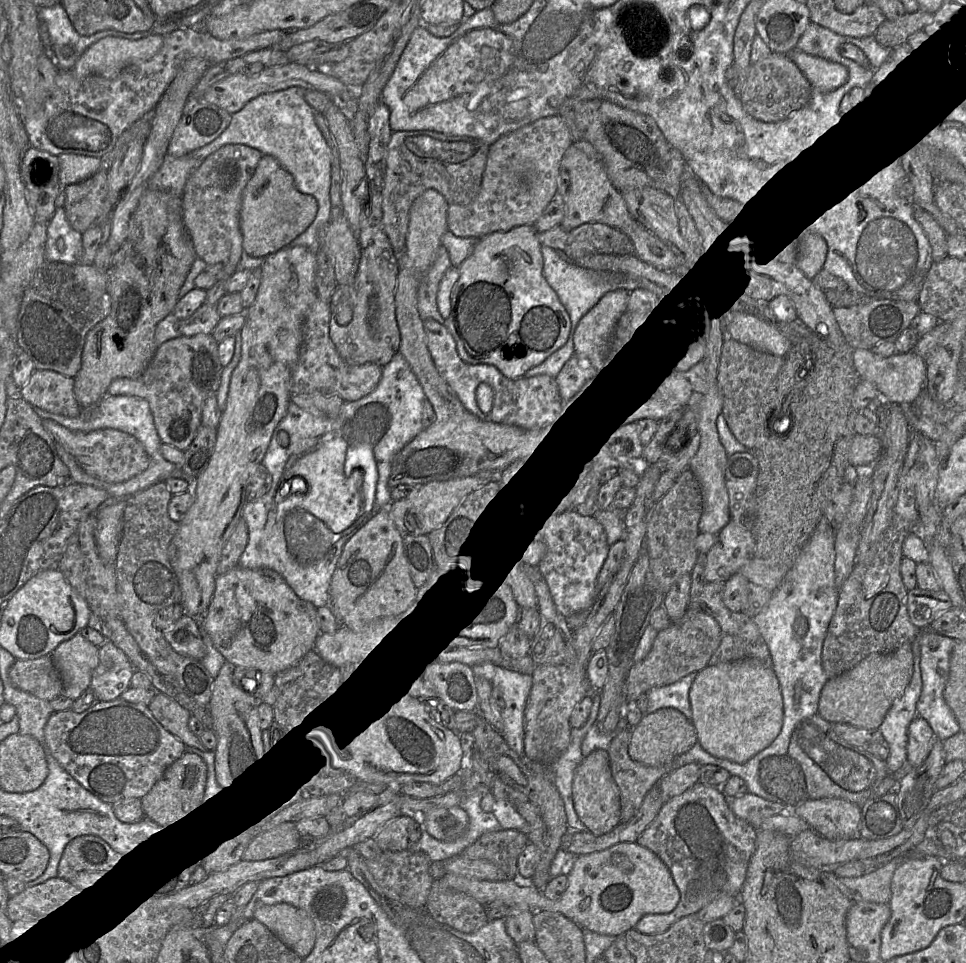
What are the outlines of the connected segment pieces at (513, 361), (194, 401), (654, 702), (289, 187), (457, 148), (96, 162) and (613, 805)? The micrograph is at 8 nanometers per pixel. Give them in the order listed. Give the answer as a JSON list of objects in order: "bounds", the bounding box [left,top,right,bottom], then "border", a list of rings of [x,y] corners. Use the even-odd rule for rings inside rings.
[{"bounds":[444,225,571,379],"border":[[[521,225],[507,232],[494,232],[480,238],[472,254],[457,267],[459,279],[452,292],[452,309],[449,317],[444,319],[444,324],[452,335],[456,343],[457,352],[463,361],[469,364],[493,365],[504,376],[512,379],[523,377],[528,370],[542,363],[553,352],[562,347],[567,342],[571,328],[569,313],[543,275],[543,256],[541,244],[537,239],[537,233],[535,226]]]},{"bounds":[108,334,222,452],"border":[[[211,334],[181,335],[157,347],[152,360],[140,375],[114,380],[108,394],[145,399],[149,403],[161,444],[170,445],[184,452],[202,424],[204,401],[209,396],[216,395],[222,371],[218,342]]]},{"bounds":[646,673,697,720],"border":[[[690,673],[680,680],[666,686],[653,687],[646,692],[648,706],[646,713],[654,713],[663,708],[674,708],[688,720],[692,720],[689,691],[697,673]]]},{"bounds":[240,155,318,259],"border":[[[262,155],[242,192],[240,230],[243,250],[264,259],[287,247],[313,223],[318,212],[315,198],[296,189],[293,176],[272,156]]]},{"bounds":[382,131,490,255],"border":[[[393,131],[387,147],[382,189],[384,230],[395,255],[403,254],[413,202],[426,190],[439,192],[448,204],[468,205],[478,195],[490,145],[468,136],[434,131]]]},{"bounds":[58,153,102,187],"border":[[[72,153],[61,154],[58,159],[61,187],[89,178],[101,168],[102,161],[101,158]]]},{"bounds":[573,750,620,835],"border":[[[596,750],[585,757],[575,771],[573,801],[577,815],[594,835],[612,831],[620,822],[620,791],[615,783],[607,750]]]}]

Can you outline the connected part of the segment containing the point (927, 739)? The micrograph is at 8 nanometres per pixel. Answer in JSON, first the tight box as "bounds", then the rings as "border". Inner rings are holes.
{"bounds":[907,715,936,767],"border":[[[917,715],[908,726],[907,761],[912,767],[920,766],[928,757],[936,740],[928,722]]]}

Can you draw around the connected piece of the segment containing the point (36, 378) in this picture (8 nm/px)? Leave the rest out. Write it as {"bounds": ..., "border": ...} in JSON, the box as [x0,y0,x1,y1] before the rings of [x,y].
{"bounds":[21,369,81,418],"border":[[[35,369],[21,388],[22,398],[33,408],[77,418],[81,407],[74,395],[74,378],[51,370]]]}

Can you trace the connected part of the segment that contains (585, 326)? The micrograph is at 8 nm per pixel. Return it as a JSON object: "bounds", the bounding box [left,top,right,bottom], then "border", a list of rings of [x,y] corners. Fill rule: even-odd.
{"bounds":[573,289,628,367],"border":[[[625,289],[609,291],[581,318],[573,335],[576,355],[604,367],[616,323],[628,298]]]}

